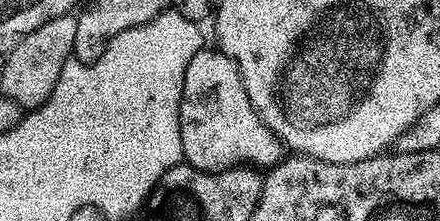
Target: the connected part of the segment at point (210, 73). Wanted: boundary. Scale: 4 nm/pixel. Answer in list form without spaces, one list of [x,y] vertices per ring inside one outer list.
[[[216,47],[201,48],[195,59],[187,63],[187,75],[183,79],[181,96],[181,138],[184,160],[197,169],[202,169],[204,173],[238,167],[272,167],[283,160],[281,138],[265,126],[265,120],[255,111],[251,99],[247,99],[247,91],[241,82],[237,64]]]

